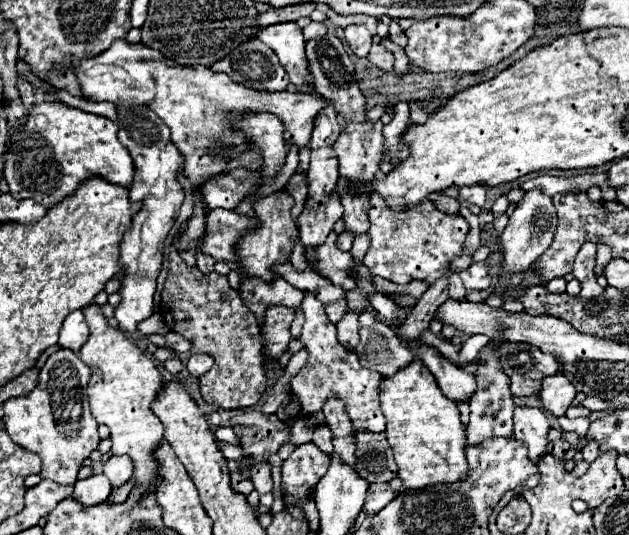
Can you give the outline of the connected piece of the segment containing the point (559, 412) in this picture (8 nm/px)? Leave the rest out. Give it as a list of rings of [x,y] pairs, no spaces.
[[[556,372],[552,376],[544,376],[540,398],[548,412],[552,412],[554,416],[564,416],[566,408],[576,398],[576,388],[562,372]]]

